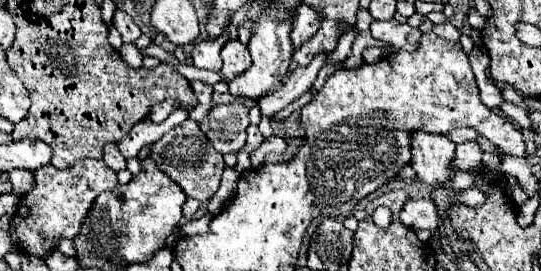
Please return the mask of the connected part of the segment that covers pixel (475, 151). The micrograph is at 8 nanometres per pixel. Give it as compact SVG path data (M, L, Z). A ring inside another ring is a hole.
M466 141L466 143L460 143L458 149L456 149L456 161L460 171L466 171L466 169L476 169L480 167L482 163L482 147L478 141Z

